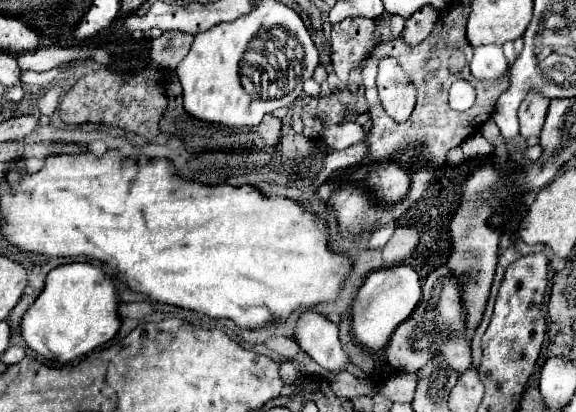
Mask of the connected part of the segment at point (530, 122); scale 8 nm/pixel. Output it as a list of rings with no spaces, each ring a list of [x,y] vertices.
[[[528,93],[528,97],[520,103],[518,119],[520,119],[520,135],[522,137],[538,137],[548,113],[550,99],[544,99],[538,93]]]

